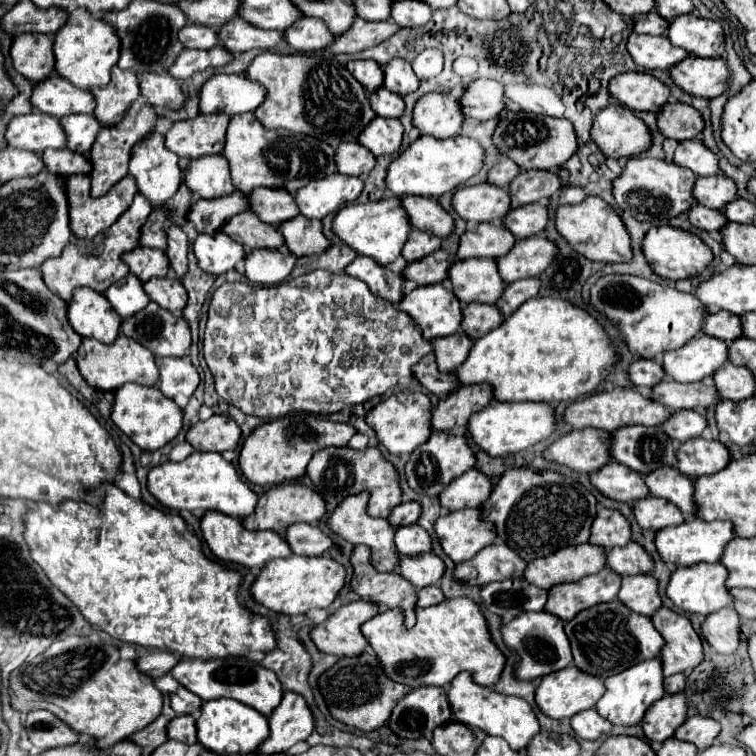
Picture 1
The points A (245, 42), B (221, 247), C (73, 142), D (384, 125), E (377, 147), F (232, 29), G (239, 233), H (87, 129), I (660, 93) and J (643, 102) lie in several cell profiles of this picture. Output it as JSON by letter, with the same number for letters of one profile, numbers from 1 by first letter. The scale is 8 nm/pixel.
{"A":1,"B":2,"C":3,"D":4,"E":4,"F":1,"G":5,"H":3,"I":6,"J":6}

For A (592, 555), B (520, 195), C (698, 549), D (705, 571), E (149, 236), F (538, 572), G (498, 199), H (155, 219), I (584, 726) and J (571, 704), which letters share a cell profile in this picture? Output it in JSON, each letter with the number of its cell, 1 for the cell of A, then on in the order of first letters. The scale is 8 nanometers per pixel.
{"A":1,"B":2,"C":3,"D":4,"E":5,"F":1,"G":6,"H":5,"I":7,"J":8}

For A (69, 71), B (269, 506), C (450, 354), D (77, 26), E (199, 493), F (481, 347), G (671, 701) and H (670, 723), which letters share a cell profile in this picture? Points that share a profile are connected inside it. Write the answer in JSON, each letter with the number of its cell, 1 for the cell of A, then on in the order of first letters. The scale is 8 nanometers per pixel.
{"A":1,"B":2,"C":3,"D":1,"E":4,"F":5,"G":6,"H":6}

